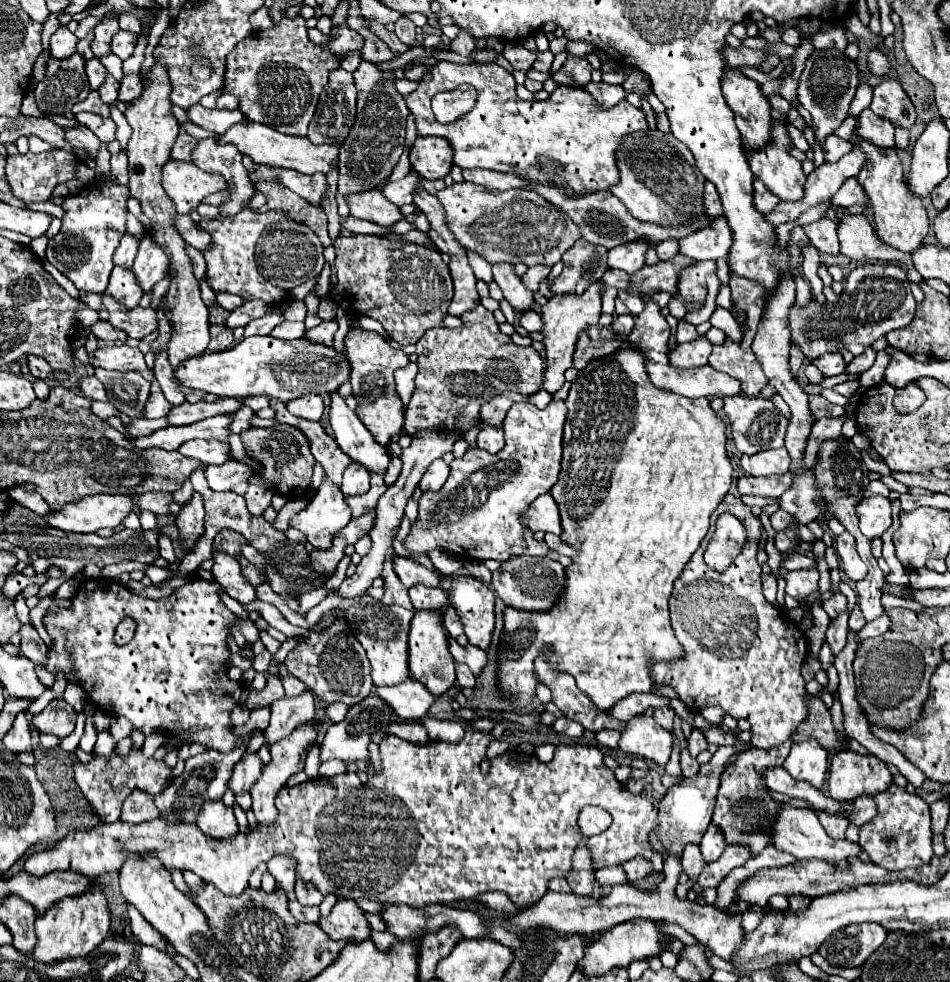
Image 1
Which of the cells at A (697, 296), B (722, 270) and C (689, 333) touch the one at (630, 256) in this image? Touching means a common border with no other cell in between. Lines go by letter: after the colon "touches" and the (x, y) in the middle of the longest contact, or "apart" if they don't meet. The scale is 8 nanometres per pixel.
A: apart
B: apart
C: apart

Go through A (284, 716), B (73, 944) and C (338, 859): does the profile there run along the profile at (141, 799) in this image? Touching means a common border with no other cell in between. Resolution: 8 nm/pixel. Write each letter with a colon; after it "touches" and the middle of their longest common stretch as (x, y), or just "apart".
A: apart
B: apart
C: touches (139, 823)

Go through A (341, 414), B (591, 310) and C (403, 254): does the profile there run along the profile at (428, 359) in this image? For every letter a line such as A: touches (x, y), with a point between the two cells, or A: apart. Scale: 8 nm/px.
A: apart
B: touches (543, 370)
C: touches (426, 331)

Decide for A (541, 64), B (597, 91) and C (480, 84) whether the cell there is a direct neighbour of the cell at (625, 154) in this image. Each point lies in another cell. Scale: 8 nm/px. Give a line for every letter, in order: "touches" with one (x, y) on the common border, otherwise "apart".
A: apart
B: apart
C: touches (614, 154)

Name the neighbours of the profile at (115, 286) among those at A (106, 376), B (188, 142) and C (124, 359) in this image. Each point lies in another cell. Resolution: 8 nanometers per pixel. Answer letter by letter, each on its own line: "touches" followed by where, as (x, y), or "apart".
A: apart
B: apart
C: apart

